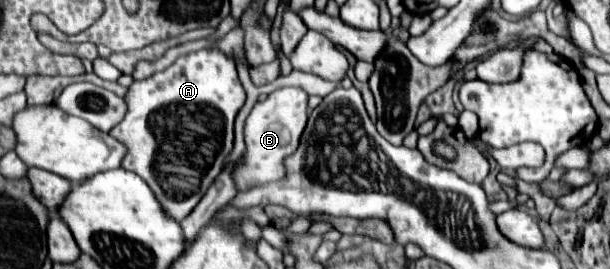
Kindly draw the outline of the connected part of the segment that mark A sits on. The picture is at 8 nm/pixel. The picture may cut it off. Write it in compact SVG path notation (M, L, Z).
M199 50L177 58L167 70L147 80L135 80L127 96L127 114L109 134L127 148L121 168L139 174L153 190L171 220L181 222L205 196L211 182L219 176L225 156L233 148L233 120L245 104L245 90L239 82L235 62L217 50Z

